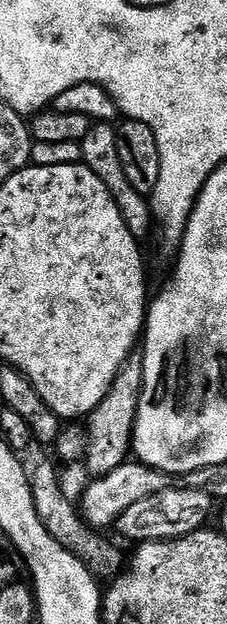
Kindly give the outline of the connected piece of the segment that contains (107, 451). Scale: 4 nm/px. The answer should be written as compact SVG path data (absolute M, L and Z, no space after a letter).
M144 352L130 353L123 367L119 367L107 395L103 395L103 403L99 403L99 407L95 407L95 411L87 418L89 429L87 428L83 462L85 461L90 476L94 478L107 475L128 460L133 445L133 427L139 411L139 399L143 391L144 366Z

